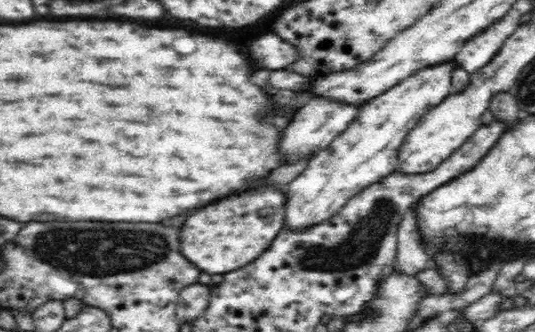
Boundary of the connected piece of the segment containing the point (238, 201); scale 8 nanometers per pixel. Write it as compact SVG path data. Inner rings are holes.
M271 188L227 198L189 214L179 228L179 254L209 274L231 272L253 262L281 230L283 196Z

